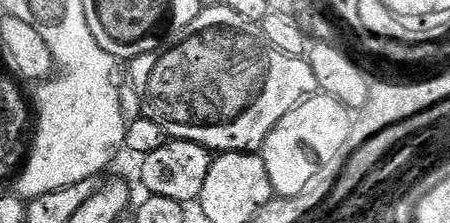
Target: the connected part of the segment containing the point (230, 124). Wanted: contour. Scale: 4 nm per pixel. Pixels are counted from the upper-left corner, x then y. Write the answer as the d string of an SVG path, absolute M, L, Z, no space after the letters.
M201 30L198 34L192 34L185 36L190 38L182 37L173 44L178 46L170 45L156 59L158 62L145 82L145 99L141 102L140 113L146 118L153 118L170 139L194 142L210 152L257 152L264 146L275 124L283 120L287 112L318 93L315 72L311 72L308 60L279 52L256 33Z

